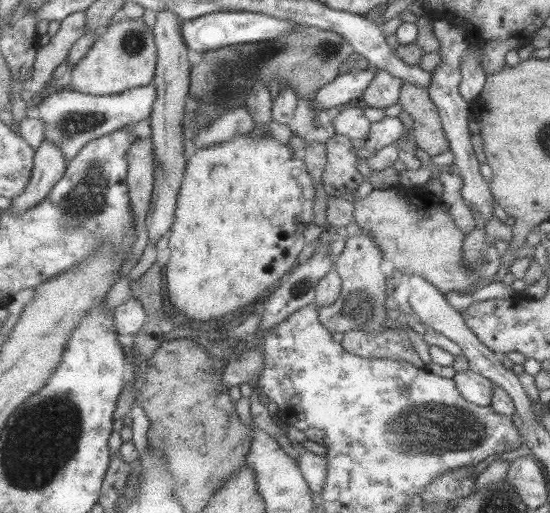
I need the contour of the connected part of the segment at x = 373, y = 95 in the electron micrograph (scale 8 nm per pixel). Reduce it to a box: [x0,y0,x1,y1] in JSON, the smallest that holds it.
[361,69,403,109]

